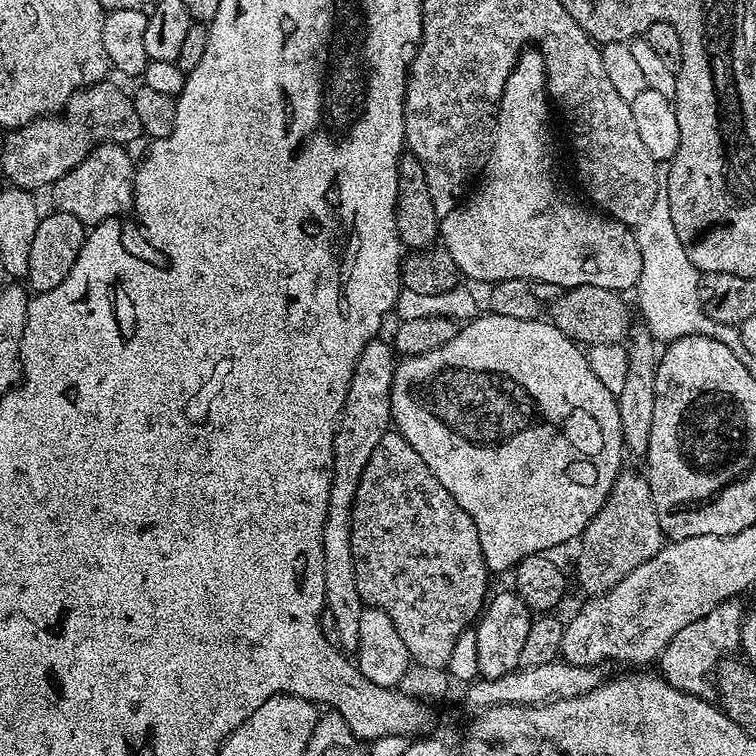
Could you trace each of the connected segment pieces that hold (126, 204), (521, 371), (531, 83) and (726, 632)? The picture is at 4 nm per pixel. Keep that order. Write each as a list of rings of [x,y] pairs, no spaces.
[[[111,142],[93,148],[89,156],[74,166],[74,170],[62,174],[62,178],[51,185],[55,211],[74,214],[88,226],[119,217],[119,212],[124,212],[127,208],[129,211],[134,204],[137,165],[134,160],[132,164],[132,156],[128,152],[131,151],[125,145]]]
[[[480,314],[467,321],[457,331],[446,346],[438,350],[420,352],[417,356],[403,357],[393,370],[393,384],[389,392],[392,408],[391,423],[395,431],[400,433],[414,450],[430,466],[430,474],[450,490],[454,502],[470,514],[474,526],[478,530],[478,542],[482,542],[482,554],[486,558],[489,573],[504,572],[515,569],[516,563],[527,556],[547,553],[548,548],[556,548],[567,540],[575,541],[584,527],[602,510],[610,490],[614,486],[616,476],[622,471],[623,460],[626,460],[622,422],[618,418],[616,397],[598,382],[594,370],[590,370],[585,349],[571,340],[562,330],[558,330],[547,319],[523,320],[522,318],[502,318],[491,314]]]
[[[525,50],[508,75],[496,109],[496,130],[492,133],[492,149],[484,171],[471,195],[440,221],[442,247],[460,267],[461,277],[467,279],[469,276],[472,280],[487,282],[537,280],[556,283],[563,290],[602,286],[612,292],[627,293],[627,288],[635,289],[639,285],[642,274],[642,250],[638,250],[635,231],[629,225],[605,216],[583,199],[575,200],[560,185],[556,177],[556,148],[552,145],[552,120],[548,117],[548,108],[544,55],[539,50]]]
[[[736,598],[723,601],[717,608],[710,610],[710,614],[698,618],[698,622],[690,622],[690,626],[682,626],[682,630],[678,630],[674,638],[670,638],[658,661],[659,675],[664,677],[667,684],[688,692],[691,696],[703,698],[709,695],[708,691],[713,691],[714,684],[709,677],[715,673],[721,661],[735,653],[740,646],[740,602]]]

